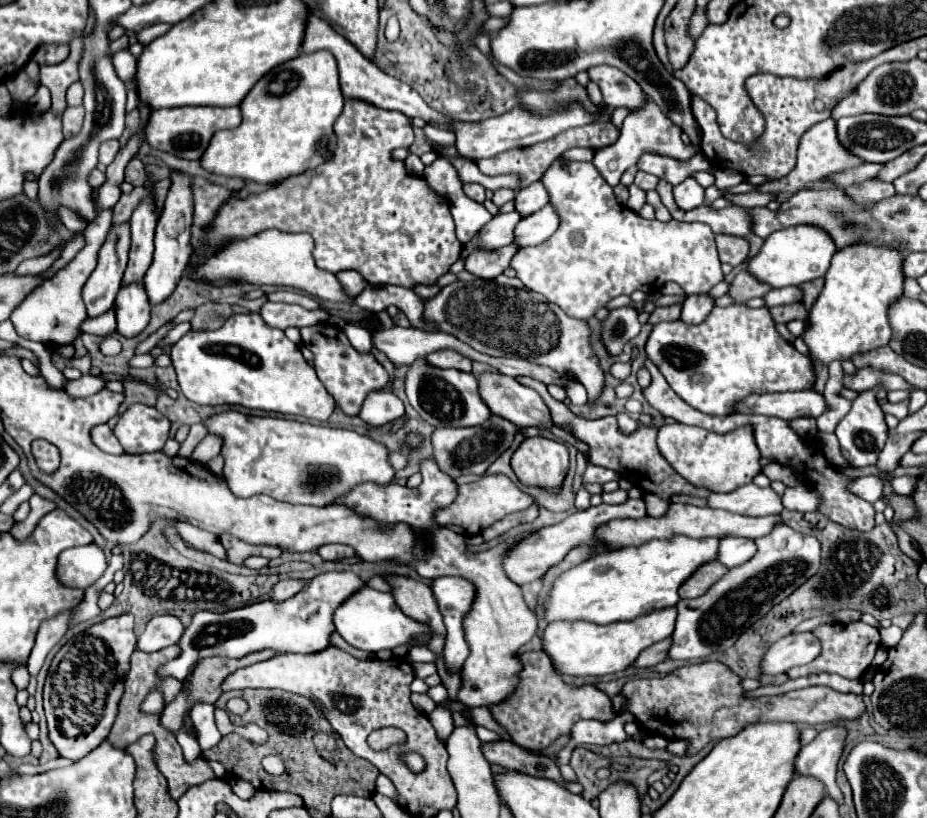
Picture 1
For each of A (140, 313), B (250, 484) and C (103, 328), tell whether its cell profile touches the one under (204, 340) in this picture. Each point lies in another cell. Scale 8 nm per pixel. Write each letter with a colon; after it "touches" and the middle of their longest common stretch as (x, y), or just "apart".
A: apart
B: touches (305, 419)
C: apart

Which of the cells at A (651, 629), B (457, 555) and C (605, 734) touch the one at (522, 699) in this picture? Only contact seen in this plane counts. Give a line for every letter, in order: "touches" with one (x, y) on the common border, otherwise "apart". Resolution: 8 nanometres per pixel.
A: touches (551, 661)
B: touches (516, 686)
C: touches (587, 719)

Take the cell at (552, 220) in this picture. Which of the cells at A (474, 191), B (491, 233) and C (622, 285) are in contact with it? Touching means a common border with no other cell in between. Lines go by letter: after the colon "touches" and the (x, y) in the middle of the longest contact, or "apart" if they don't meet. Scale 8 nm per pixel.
A: apart
B: touches (514, 229)
C: touches (553, 233)

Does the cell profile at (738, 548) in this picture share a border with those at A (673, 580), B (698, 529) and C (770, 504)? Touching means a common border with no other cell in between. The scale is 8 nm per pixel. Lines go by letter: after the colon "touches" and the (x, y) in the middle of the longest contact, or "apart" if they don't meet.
A: touches (718, 549)
B: touches (738, 536)
C: apart

